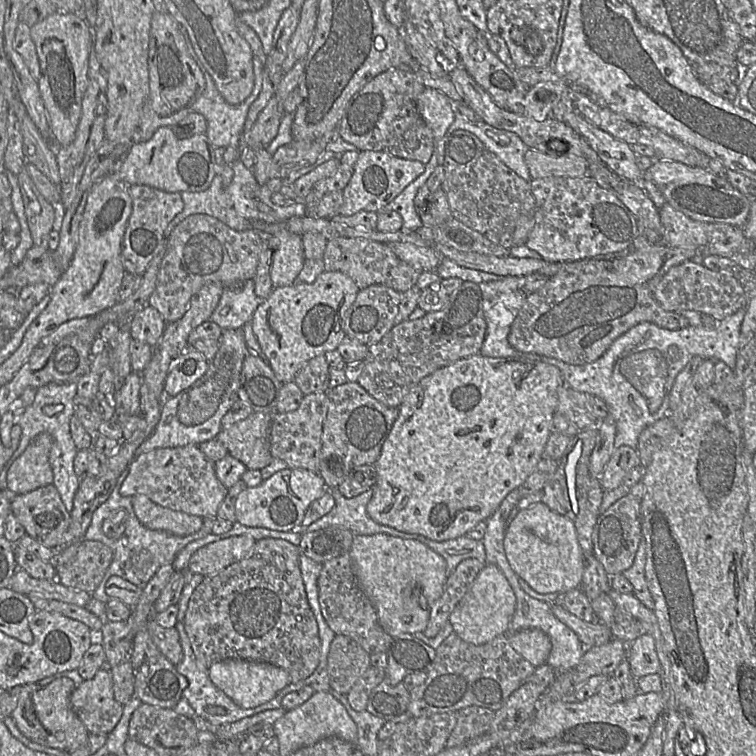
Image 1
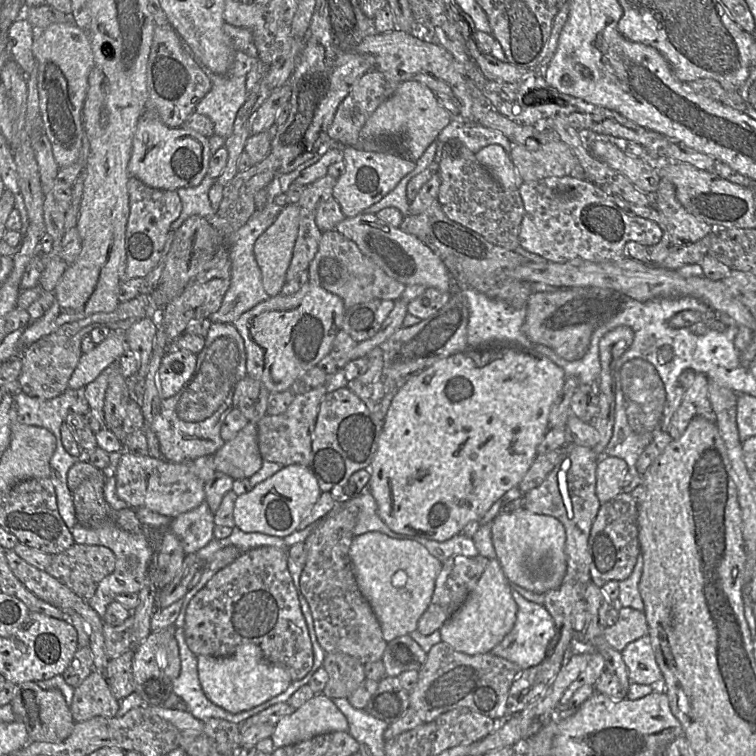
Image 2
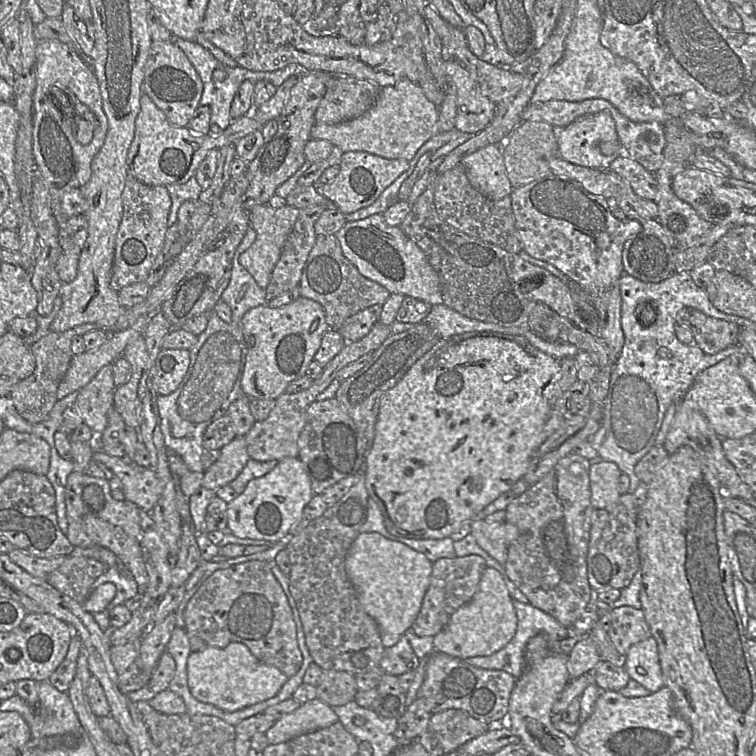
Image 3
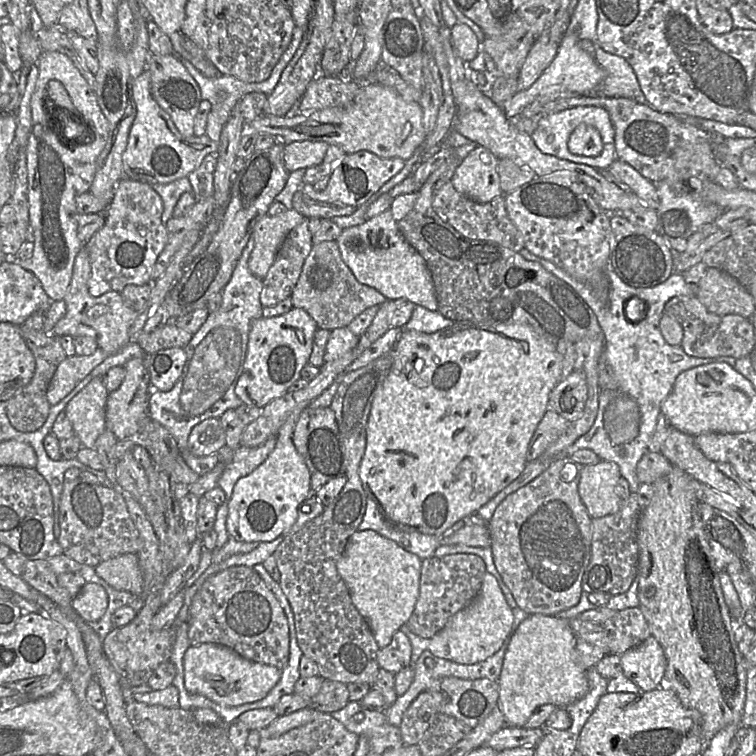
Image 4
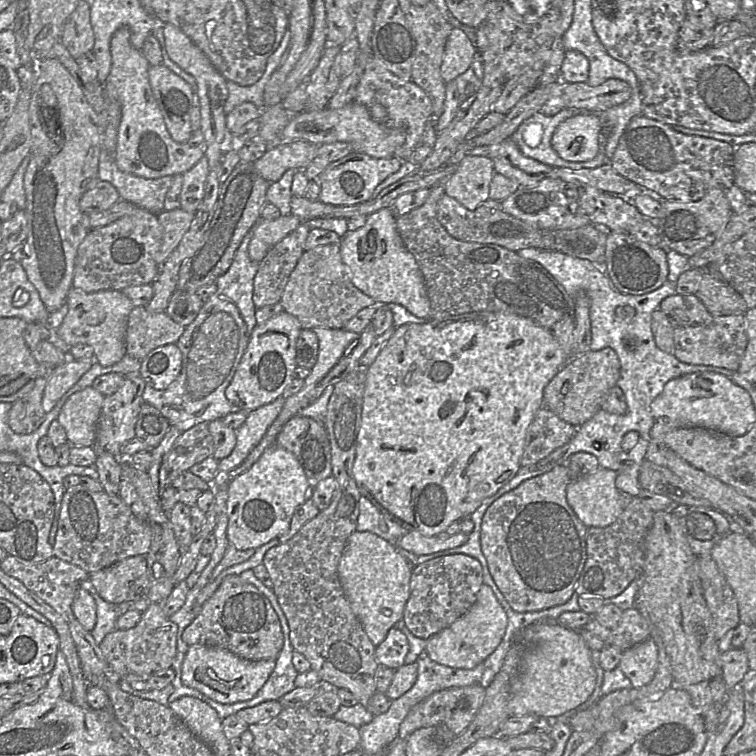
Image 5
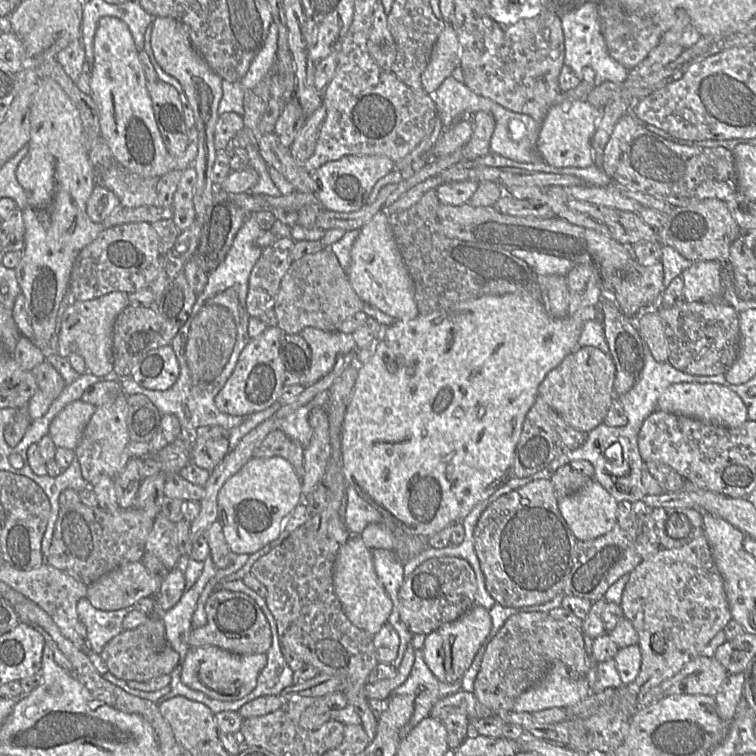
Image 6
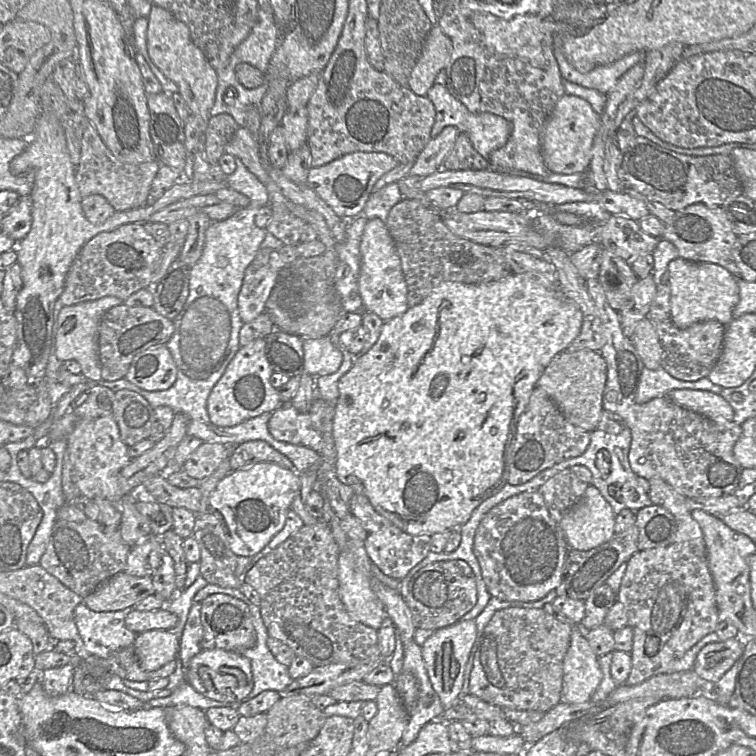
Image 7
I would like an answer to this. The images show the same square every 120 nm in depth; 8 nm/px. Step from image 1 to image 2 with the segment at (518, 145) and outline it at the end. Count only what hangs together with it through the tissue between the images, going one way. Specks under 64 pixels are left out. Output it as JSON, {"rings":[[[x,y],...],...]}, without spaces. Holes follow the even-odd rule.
{"rings":[[[455,116],[436,139],[434,162],[439,165],[444,144],[450,139],[460,140],[471,152],[476,153],[488,145],[500,145],[509,155],[513,143],[501,132],[484,127],[477,122],[465,123]]]}

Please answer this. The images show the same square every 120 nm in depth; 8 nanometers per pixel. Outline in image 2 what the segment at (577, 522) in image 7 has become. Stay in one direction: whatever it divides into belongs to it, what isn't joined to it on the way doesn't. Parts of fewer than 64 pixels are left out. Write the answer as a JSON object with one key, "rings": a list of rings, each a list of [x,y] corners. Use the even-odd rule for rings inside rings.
{"rings":[[[606,454],[599,458],[595,490],[600,503],[604,504],[622,492],[621,481],[628,473],[628,465],[625,460]]]}

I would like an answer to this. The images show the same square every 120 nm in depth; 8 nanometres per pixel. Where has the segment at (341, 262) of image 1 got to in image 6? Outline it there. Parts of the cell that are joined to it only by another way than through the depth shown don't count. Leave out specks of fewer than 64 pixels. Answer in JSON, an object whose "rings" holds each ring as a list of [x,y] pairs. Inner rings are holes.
{"rings":[[[330,247],[307,254],[291,263],[283,276],[273,306],[277,325],[286,334],[299,334],[306,327],[338,331],[351,315],[363,309],[364,302],[353,290],[348,274]]]}

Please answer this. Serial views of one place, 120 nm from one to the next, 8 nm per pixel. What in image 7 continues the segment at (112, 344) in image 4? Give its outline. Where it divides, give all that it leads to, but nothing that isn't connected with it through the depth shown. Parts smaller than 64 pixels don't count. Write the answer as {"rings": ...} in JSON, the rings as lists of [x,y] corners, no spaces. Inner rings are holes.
{"rings":[[[115,296],[65,306],[58,315],[56,355],[61,362],[75,360],[81,366],[82,375],[92,381],[101,380],[101,365],[98,352],[98,326],[103,315],[112,307],[124,304]]]}

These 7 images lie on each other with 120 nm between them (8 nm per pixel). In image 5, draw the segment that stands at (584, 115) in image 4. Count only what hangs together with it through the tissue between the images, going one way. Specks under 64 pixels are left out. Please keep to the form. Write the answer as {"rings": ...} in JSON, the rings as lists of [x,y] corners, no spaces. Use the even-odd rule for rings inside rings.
{"rings":[[[566,107],[552,116],[537,112],[524,121],[510,139],[526,157],[552,167],[568,166],[573,170],[580,167],[600,167],[608,162],[603,149],[604,143],[599,154],[594,159],[585,162],[569,162],[562,159],[551,145],[552,135],[559,124],[570,117],[588,112],[572,107]]]}

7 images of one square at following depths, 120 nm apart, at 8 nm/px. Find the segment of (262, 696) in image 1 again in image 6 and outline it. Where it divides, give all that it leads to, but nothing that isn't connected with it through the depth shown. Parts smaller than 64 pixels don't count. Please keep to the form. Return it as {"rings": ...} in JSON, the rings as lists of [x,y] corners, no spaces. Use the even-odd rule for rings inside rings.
{"rings":[[[213,645],[190,647],[182,666],[181,680],[189,688],[212,699],[232,702],[253,691],[258,675],[266,664],[266,653],[237,654]]]}

